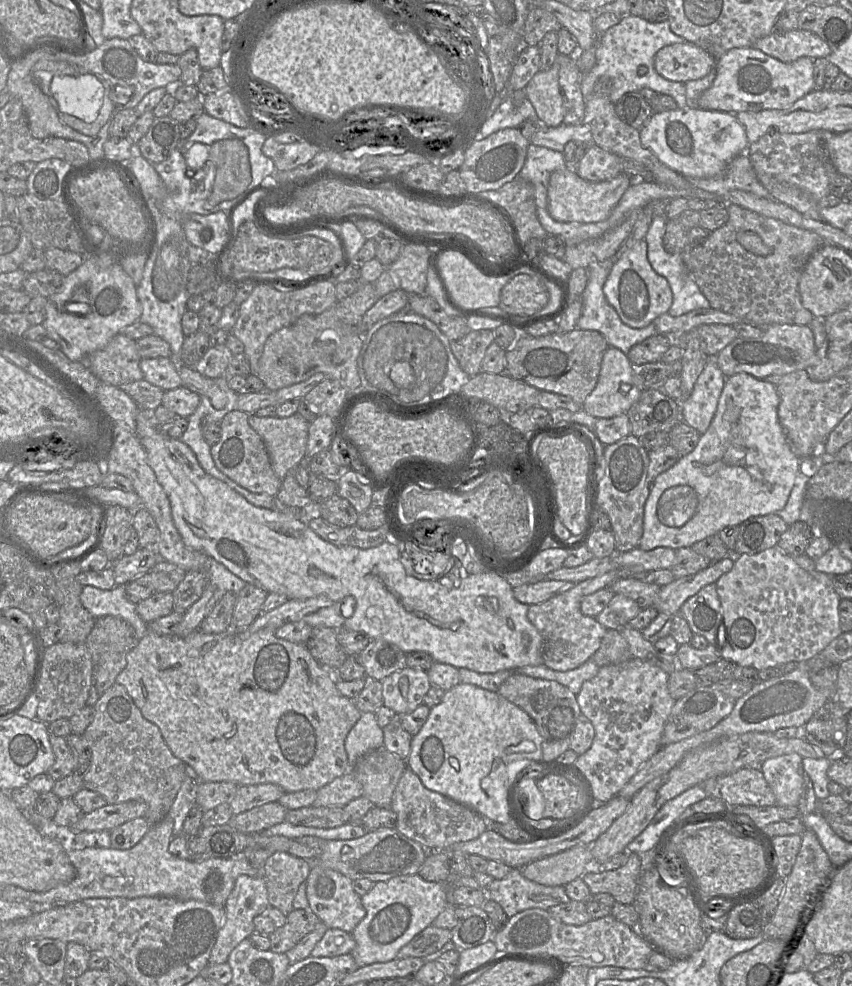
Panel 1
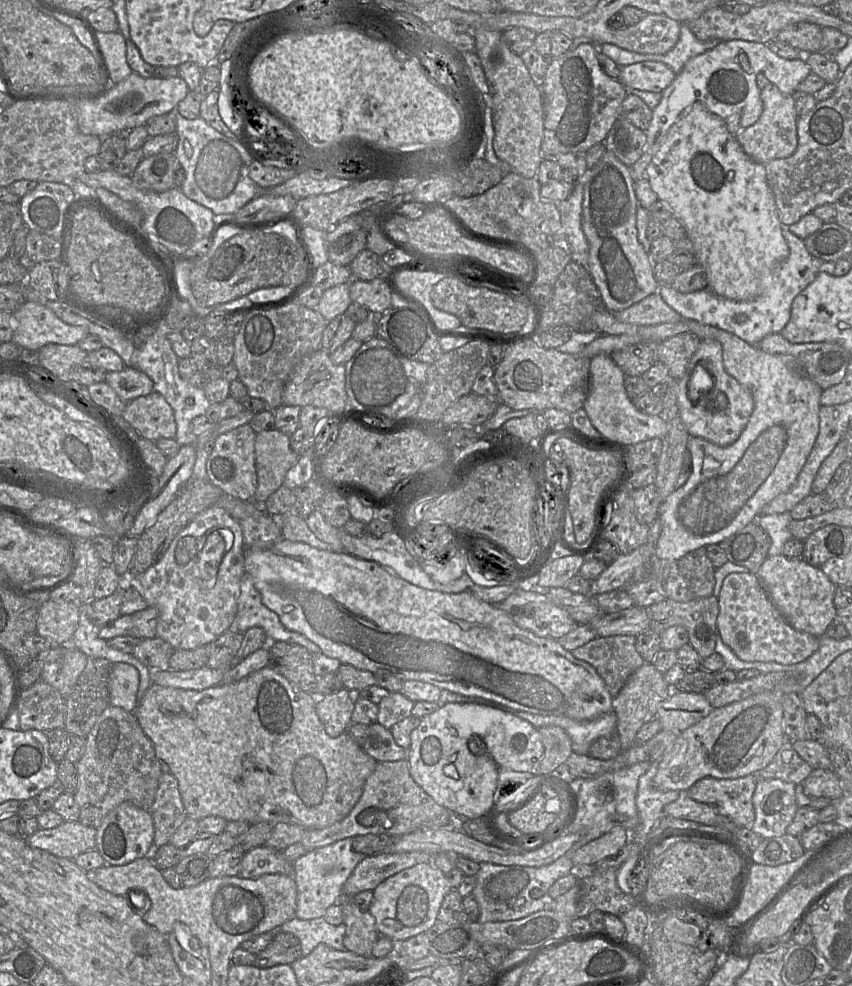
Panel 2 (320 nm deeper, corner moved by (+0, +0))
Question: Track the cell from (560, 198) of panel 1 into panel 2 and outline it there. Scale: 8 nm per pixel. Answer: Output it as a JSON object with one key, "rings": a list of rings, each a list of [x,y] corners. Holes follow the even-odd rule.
{"rings":[[[741,39],[722,41],[715,48],[689,59],[673,82],[661,92],[661,100],[652,110],[651,122],[644,131],[646,144],[643,154],[630,167],[633,181],[646,178],[647,166],[683,110],[694,108],[698,102],[721,117],[729,132],[736,135],[756,123],[762,114],[763,103],[757,85],[759,74],[763,74],[782,93],[794,95],[798,85],[811,72],[804,56],[794,60],[785,59],[774,53],[768,44]]]}

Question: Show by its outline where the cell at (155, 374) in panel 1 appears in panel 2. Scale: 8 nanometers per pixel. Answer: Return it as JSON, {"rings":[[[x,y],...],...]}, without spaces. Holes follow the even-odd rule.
{"rings":[[[126,367],[121,371],[107,372],[105,382],[124,402],[130,402],[154,391],[154,382],[151,378],[134,367]]]}

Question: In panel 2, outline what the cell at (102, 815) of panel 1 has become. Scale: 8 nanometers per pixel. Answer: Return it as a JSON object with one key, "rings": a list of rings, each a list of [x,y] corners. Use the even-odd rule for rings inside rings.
{"rings":[[[64,821],[54,828],[39,828],[31,836],[24,838],[32,848],[73,860],[76,856],[96,848],[96,832],[97,829],[79,821]]]}

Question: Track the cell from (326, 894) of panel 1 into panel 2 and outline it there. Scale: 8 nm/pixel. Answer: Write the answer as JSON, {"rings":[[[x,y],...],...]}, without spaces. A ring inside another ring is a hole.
{"rings":[[[342,899],[343,924],[346,927],[343,944],[357,955],[372,957],[372,949],[380,936],[372,914],[358,908],[350,899]]]}

